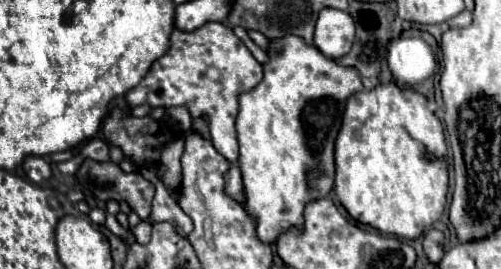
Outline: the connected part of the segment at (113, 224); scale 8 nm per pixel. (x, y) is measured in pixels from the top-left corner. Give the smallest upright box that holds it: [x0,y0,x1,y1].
[106,214,128,242]

